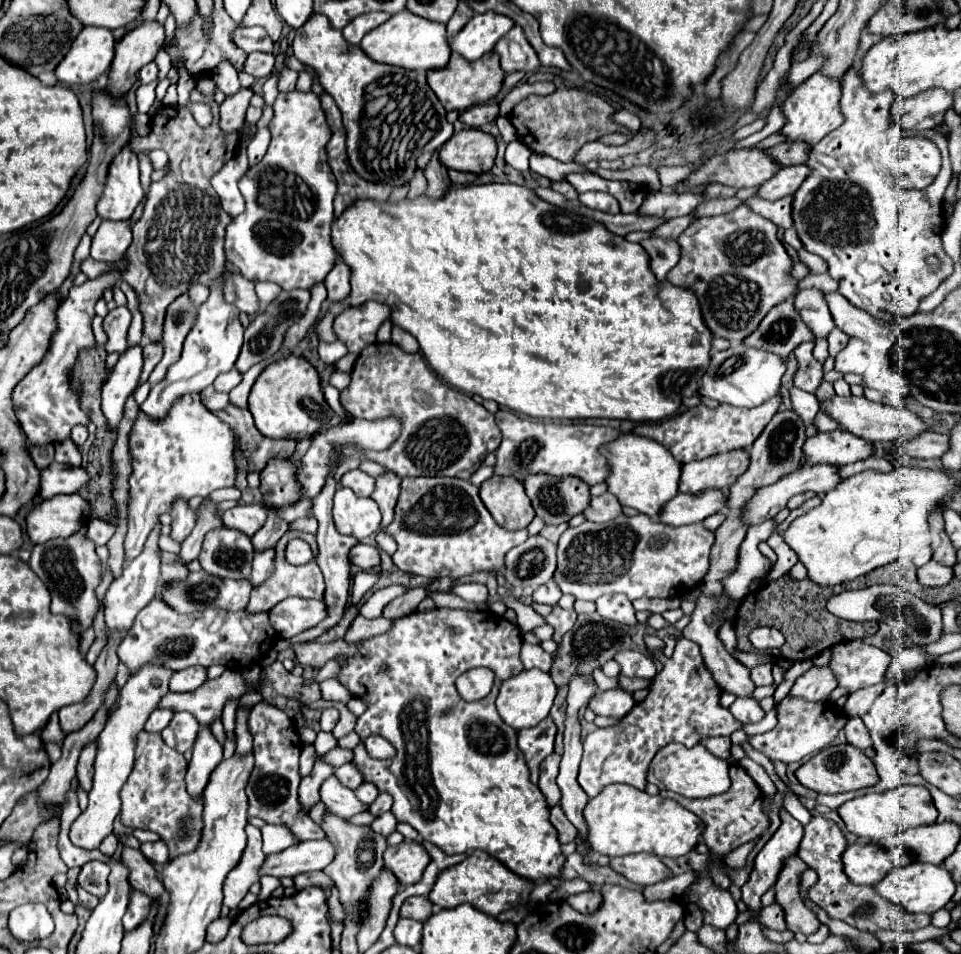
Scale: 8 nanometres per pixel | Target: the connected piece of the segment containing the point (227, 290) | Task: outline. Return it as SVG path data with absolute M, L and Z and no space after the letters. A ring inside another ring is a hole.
M240 274L234 276L226 276L226 284L224 284L224 298L228 302L232 302L240 312L246 312L250 316L260 312L260 300L256 296L254 290L254 282L246 280Z

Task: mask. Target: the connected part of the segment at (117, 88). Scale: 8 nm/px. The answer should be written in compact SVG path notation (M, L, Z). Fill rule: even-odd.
M142 22L116 42L116 56L106 84L106 90L114 92L114 98L126 96L130 86L136 82L138 70L154 60L164 38L164 26L160 22Z

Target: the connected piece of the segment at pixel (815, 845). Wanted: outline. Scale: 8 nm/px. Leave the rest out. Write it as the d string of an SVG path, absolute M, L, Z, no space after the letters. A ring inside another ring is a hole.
M814 816L806 826L804 826L804 838L800 842L798 856L818 872L818 882L810 888L808 896L814 904L818 904L830 918L848 922L850 926L874 934L876 930L918 930L926 928L930 924L928 914L910 914L904 912L904 908L898 908L894 904L888 904L888 900L880 898L878 892L872 886L856 886L852 884L844 870L842 870L842 852L846 850L846 838L840 832L836 822L824 818L824 816Z

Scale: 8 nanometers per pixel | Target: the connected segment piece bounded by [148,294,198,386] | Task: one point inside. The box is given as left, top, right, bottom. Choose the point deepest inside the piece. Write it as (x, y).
(180, 316)

